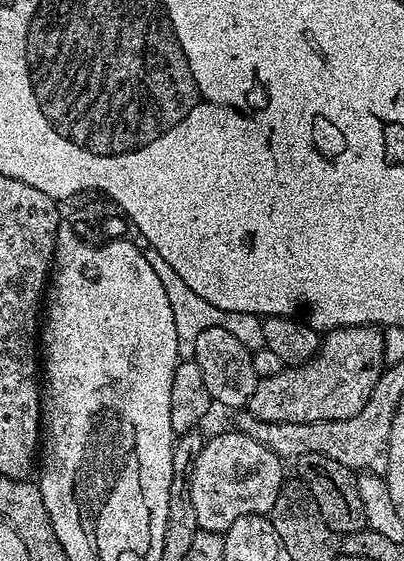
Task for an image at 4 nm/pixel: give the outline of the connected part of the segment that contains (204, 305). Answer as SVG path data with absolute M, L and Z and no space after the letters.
M149 253L148 259L150 260L150 268L154 268L154 272L158 272L158 280L162 280L162 288L166 288L166 296L170 296L170 308L174 308L174 328L178 328L178 352L181 359L191 359L193 357L192 349L198 336L202 332L206 332L206 328L214 328L215 326L226 328L226 332L238 336L238 340L242 340L244 347L250 351L265 349L261 315L226 312L222 308L214 308L214 304L202 300L202 296L194 296L194 292L190 292L190 288L186 288L182 276L178 276L178 272L174 272L174 268L170 268L170 264L166 264L166 260L162 260L162 256Z

